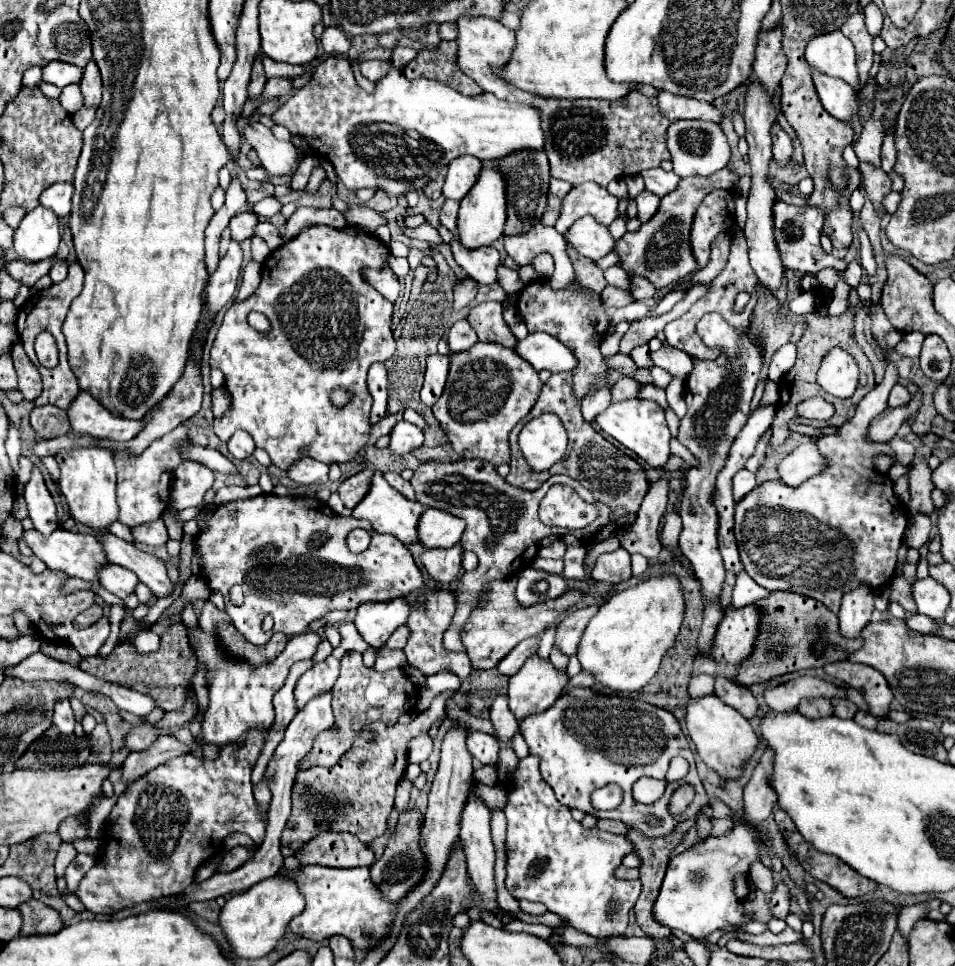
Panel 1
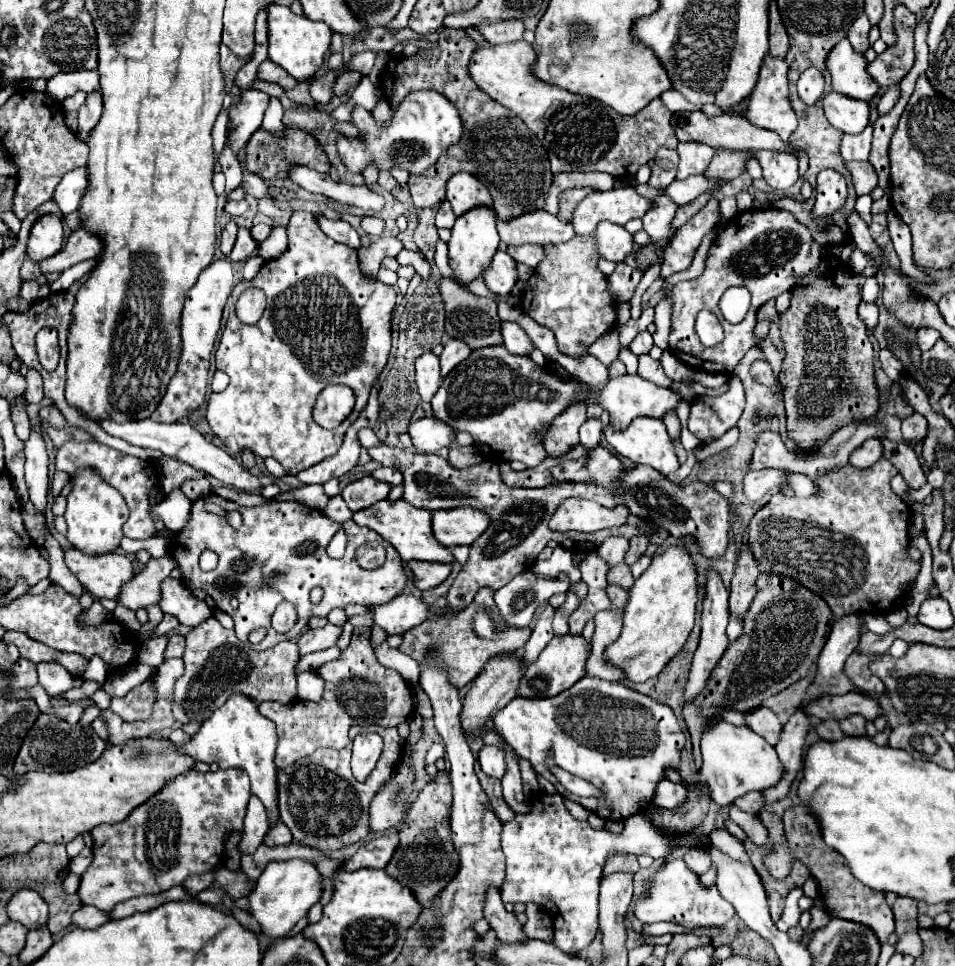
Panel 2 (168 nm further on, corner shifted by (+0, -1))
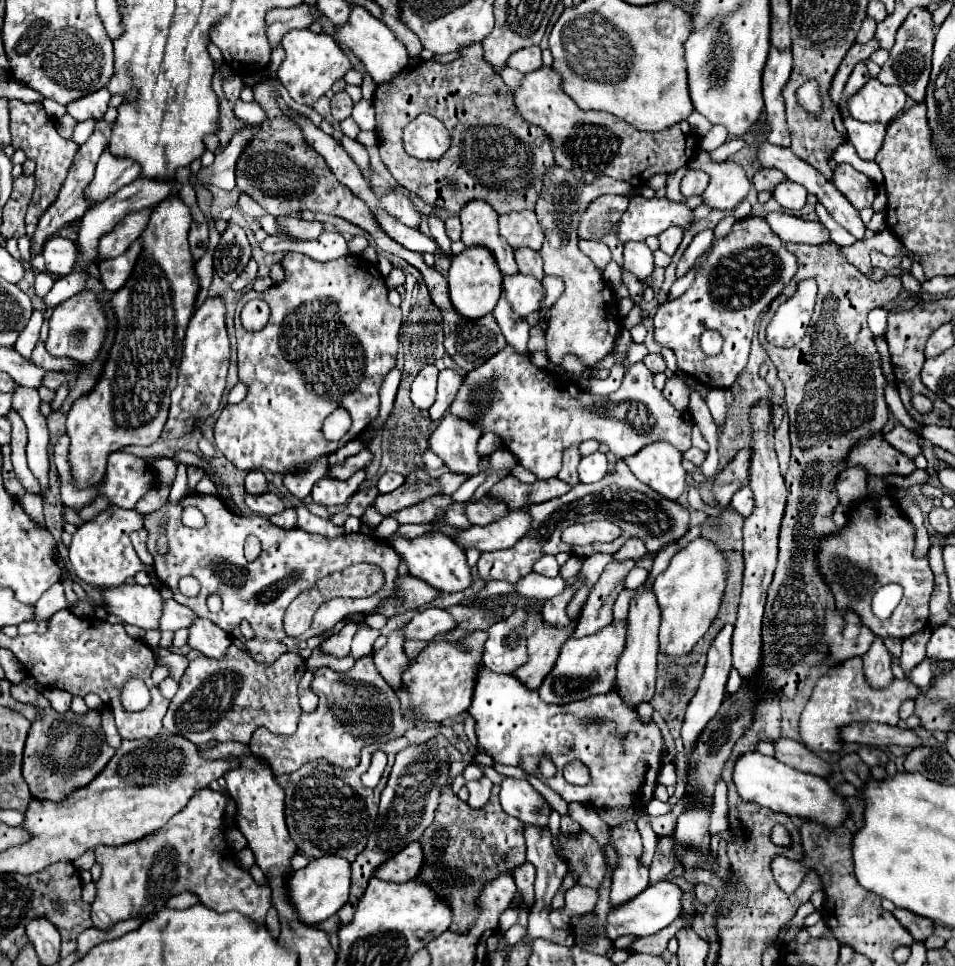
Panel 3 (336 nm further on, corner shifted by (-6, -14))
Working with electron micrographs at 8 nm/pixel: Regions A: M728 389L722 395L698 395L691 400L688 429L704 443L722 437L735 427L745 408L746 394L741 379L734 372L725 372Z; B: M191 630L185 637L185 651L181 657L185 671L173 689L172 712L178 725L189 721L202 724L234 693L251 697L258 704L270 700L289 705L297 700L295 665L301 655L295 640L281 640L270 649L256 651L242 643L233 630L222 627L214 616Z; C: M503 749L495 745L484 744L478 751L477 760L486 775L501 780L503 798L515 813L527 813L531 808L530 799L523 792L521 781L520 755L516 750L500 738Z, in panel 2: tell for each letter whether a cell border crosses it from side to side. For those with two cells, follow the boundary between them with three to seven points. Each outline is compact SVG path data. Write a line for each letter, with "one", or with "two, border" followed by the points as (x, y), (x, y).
A: one
B: one
C: two, border (503, 749), (506, 770), (501, 780)

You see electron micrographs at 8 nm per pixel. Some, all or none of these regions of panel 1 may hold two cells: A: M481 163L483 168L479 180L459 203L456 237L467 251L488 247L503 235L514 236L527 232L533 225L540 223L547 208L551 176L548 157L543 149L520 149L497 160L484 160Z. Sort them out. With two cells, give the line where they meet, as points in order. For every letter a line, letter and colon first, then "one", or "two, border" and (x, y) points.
A: two, border (483, 167), (494, 168), (504, 180), (506, 219), (502, 230), (503, 234)

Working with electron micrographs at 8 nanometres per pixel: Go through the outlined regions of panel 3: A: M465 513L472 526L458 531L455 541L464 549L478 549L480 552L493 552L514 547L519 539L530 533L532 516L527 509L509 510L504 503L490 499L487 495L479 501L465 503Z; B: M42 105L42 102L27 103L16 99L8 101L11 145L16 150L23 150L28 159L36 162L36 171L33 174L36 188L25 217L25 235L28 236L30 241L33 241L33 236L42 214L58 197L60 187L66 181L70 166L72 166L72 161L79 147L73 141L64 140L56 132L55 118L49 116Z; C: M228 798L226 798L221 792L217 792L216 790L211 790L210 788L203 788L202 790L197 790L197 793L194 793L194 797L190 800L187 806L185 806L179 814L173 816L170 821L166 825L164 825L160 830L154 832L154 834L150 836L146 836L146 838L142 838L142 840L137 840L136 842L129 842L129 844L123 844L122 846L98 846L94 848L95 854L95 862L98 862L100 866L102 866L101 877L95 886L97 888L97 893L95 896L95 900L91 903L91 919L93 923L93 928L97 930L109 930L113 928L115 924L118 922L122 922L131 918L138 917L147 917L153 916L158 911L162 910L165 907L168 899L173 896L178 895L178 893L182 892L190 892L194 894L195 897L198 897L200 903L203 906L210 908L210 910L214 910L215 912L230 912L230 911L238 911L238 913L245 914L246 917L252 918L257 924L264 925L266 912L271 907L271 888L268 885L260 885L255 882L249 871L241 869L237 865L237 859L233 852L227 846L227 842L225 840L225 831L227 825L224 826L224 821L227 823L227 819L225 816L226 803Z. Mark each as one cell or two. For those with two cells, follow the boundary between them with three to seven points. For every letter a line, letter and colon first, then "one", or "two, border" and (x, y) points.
A: two, border (509, 510), (503, 516), (497, 517), (490, 523), (472, 525)
B: one
C: one

